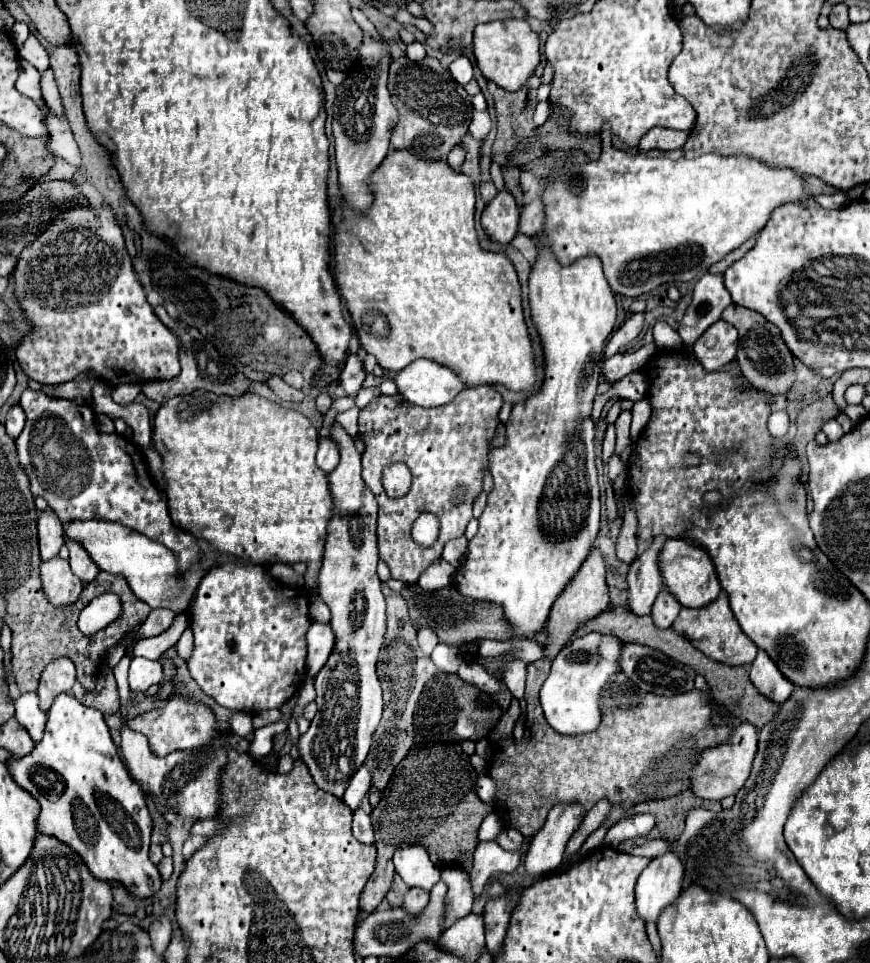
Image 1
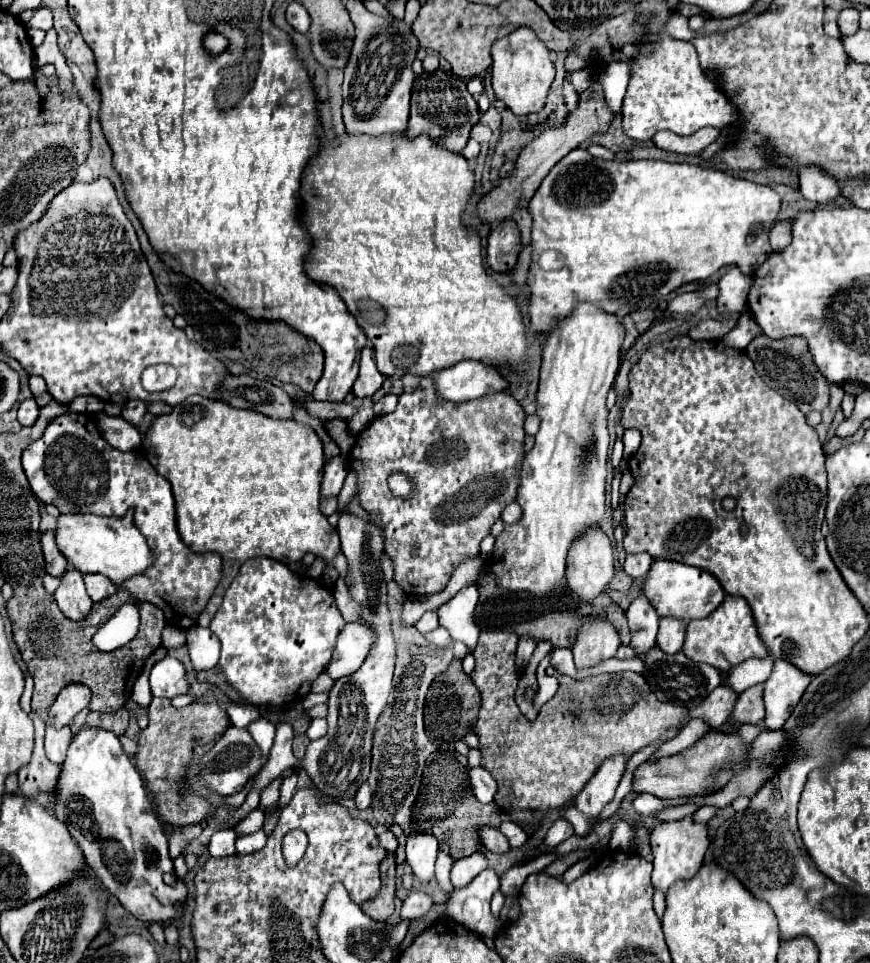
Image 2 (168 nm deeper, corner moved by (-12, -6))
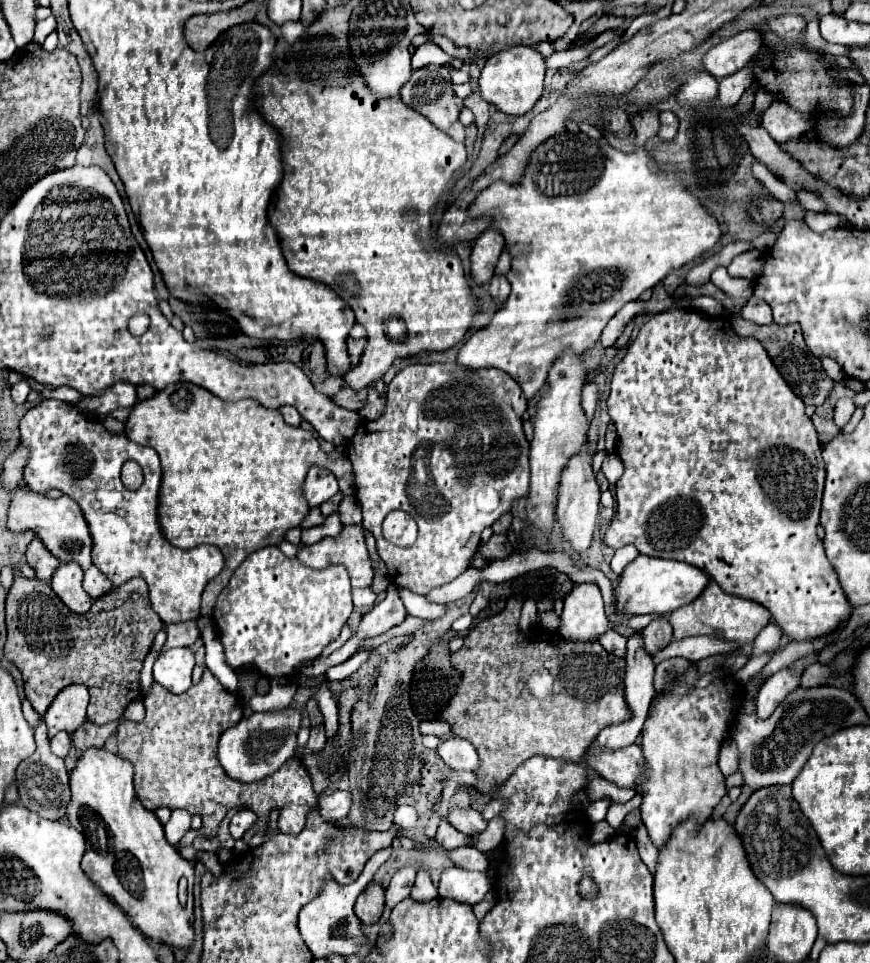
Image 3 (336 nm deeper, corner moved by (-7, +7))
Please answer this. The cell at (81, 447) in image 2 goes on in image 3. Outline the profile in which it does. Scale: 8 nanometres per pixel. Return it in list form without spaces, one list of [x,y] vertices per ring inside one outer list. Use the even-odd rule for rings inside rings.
[[[46,398],[34,408],[26,412],[26,416],[20,420],[20,442],[28,448],[30,456],[24,468],[24,480],[30,490],[34,492],[48,492],[52,488],[58,488],[60,492],[68,494],[74,498],[80,508],[84,510],[84,516],[92,528],[92,562],[112,580],[112,584],[122,584],[134,576],[140,576],[146,580],[148,590],[150,590],[150,604],[156,610],[156,614],[164,622],[186,622],[186,620],[196,620],[200,616],[200,594],[204,586],[220,574],[224,566],[224,556],[222,552],[212,546],[212,544],[200,544],[190,550],[182,550],[172,546],[158,522],[158,494],[160,494],[160,478],[162,478],[162,468],[160,468],[160,458],[156,450],[148,446],[140,446],[132,440],[128,440],[124,434],[114,436],[102,428],[98,420],[88,420],[84,414],[78,412],[76,406],[70,402],[62,400],[52,400]],[[134,460],[140,464],[144,472],[144,484],[138,490],[126,490],[124,484],[120,482],[120,470],[124,462]],[[104,492],[120,492],[122,502],[116,504],[116,508],[108,508],[104,504]]]

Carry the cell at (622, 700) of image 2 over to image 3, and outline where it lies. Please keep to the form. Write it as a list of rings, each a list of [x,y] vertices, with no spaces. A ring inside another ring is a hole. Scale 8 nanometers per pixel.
[[[510,598],[500,614],[486,618],[472,628],[464,638],[462,650],[452,654],[452,666],[462,674],[462,682],[448,702],[448,708],[442,712],[442,720],[450,722],[452,732],[476,748],[480,756],[476,790],[482,794],[494,794],[498,786],[502,786],[514,770],[532,756],[546,756],[560,762],[582,762],[586,750],[594,744],[594,738],[602,728],[630,718],[630,706],[626,706],[624,698],[624,658],[608,654],[598,642],[566,642],[556,632],[548,634],[542,626],[532,626],[526,632],[520,632],[520,608],[520,598]]]

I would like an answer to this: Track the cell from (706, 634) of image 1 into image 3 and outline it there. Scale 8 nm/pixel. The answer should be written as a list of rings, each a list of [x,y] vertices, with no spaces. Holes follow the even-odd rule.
[[[714,580],[706,586],[698,600],[688,606],[682,606],[670,614],[674,628],[674,640],[684,640],[688,636],[720,636],[728,642],[744,646],[756,638],[756,634],[770,622],[770,612],[752,600],[726,594]]]

